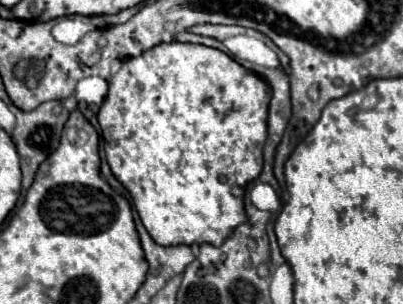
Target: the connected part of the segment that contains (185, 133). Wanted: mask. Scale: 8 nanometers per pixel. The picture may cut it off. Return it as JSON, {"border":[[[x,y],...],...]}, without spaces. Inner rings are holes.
{"border":[[[179,41],[159,43],[153,49],[139,55],[137,59],[123,61],[121,69],[117,73],[113,73],[107,79],[107,83],[109,83],[109,91],[107,91],[107,97],[105,97],[99,113],[97,113],[101,133],[103,133],[103,141],[105,141],[107,163],[111,167],[113,175],[129,191],[129,195],[135,203],[135,209],[137,209],[145,229],[153,237],[153,241],[157,245],[193,245],[193,243],[201,245],[201,243],[209,243],[213,247],[219,247],[227,239],[227,235],[237,225],[245,223],[245,219],[247,219],[245,207],[243,207],[243,195],[245,195],[247,183],[255,181],[261,173],[261,167],[263,167],[263,145],[267,139],[267,109],[269,109],[269,99],[271,99],[269,85],[259,75],[247,71],[243,65],[239,65],[235,59],[231,59],[229,55],[225,55],[219,49],[211,49],[205,45],[193,45],[193,43],[179,43]]]}

